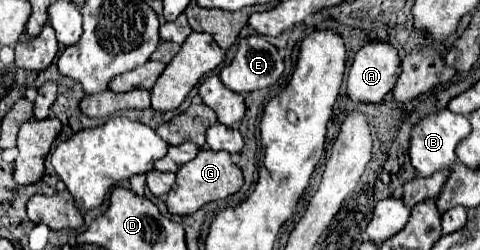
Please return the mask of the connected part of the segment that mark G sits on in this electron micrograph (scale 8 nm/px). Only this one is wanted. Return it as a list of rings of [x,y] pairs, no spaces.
[[[203,147],[193,161],[185,163],[177,171],[177,181],[175,181],[173,189],[167,195],[167,209],[169,209],[171,215],[193,215],[203,205],[207,205],[211,201],[225,199],[225,197],[237,193],[243,187],[243,183],[245,183],[243,173],[231,161],[229,153],[225,153],[225,151],[213,151],[209,147]]]

